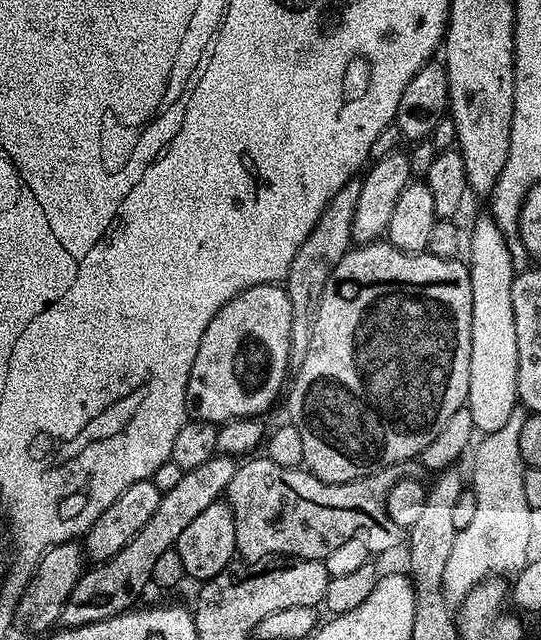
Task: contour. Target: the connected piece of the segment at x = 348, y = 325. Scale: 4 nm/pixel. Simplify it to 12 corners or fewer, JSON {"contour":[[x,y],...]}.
{"contour":[[355,245],[288,386],[304,466],[417,459],[465,406],[470,267]]}

